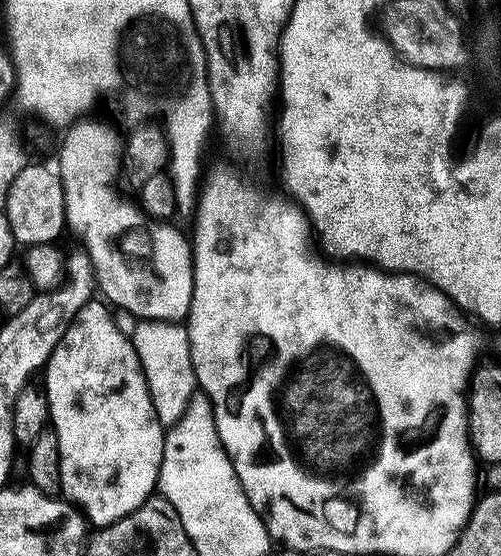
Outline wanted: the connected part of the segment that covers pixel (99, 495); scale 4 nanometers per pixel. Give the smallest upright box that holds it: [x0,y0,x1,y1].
[43,300,165,527]

